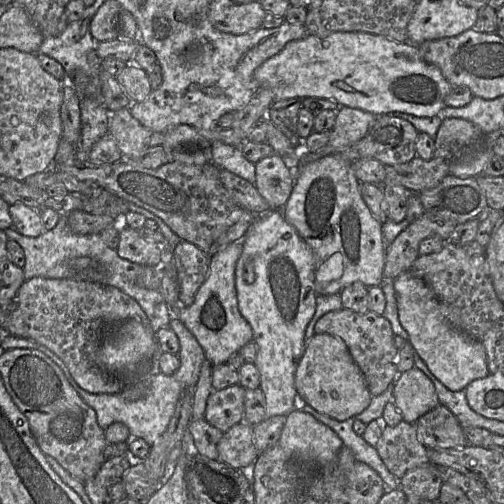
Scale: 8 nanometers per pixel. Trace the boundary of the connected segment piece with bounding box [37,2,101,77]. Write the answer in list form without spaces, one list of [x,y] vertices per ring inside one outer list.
[[[96,2],[85,7],[81,18],[68,23],[59,36],[44,37],[37,53],[45,54],[60,63],[66,77],[76,70],[99,73],[101,59],[95,52],[97,42],[90,33],[90,23],[98,9]]]

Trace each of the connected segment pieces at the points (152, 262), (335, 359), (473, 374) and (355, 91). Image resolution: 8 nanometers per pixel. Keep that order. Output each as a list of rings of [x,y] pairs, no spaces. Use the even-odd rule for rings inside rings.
[[[127,226],[120,232],[118,255],[143,266],[156,266],[161,260],[159,243],[143,238],[139,232]]]
[[[315,333],[307,341],[295,373],[295,387],[306,404],[338,421],[361,413],[372,399],[365,377],[354,362],[347,345],[340,337],[330,334]]]
[[[406,271],[393,279],[393,287],[399,321],[408,333],[408,342],[447,389],[464,390],[470,382],[490,374],[483,344],[451,323],[450,311],[421,278]]]
[[[334,32],[325,37],[318,37],[316,35],[307,34],[305,37],[292,40],[288,42],[285,47],[273,57],[267,59],[262,63],[254,72],[254,78],[260,88],[271,89],[274,95],[274,101],[286,100],[290,98],[298,98],[300,101],[306,97],[317,97],[326,98],[333,100],[338,106],[347,106],[351,108],[356,108],[364,110],[366,112],[372,113],[375,116],[384,116],[389,112],[403,112],[406,114],[411,114],[417,117],[433,117],[438,115],[438,113],[445,107],[444,99],[451,89],[451,85],[444,78],[440,69],[432,64],[426,62],[420,51],[418,45],[409,43],[399,43],[390,40],[384,36],[371,34],[367,32]]]

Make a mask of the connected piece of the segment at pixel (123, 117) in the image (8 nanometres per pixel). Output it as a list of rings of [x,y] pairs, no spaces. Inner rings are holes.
[[[129,107],[110,112],[108,134],[114,138],[122,155],[138,156],[149,147],[152,133],[132,116]]]

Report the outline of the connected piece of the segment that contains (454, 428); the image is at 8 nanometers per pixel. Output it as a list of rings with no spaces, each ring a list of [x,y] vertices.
[[[440,404],[421,416],[415,427],[419,441],[427,449],[463,448],[469,444],[459,420]]]

